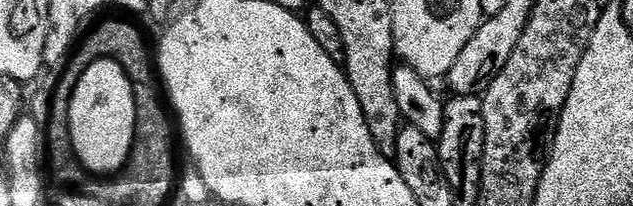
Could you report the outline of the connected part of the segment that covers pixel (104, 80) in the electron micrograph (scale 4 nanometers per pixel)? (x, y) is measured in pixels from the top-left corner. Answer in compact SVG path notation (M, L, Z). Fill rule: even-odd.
M100 59L92 62L88 70L81 74L76 82L76 90L72 94L70 103L70 137L74 154L79 164L87 173L106 178L109 172L121 173L130 158L130 151L134 145L134 131L136 130L136 98L134 97L135 83L130 80L124 69L114 60Z

